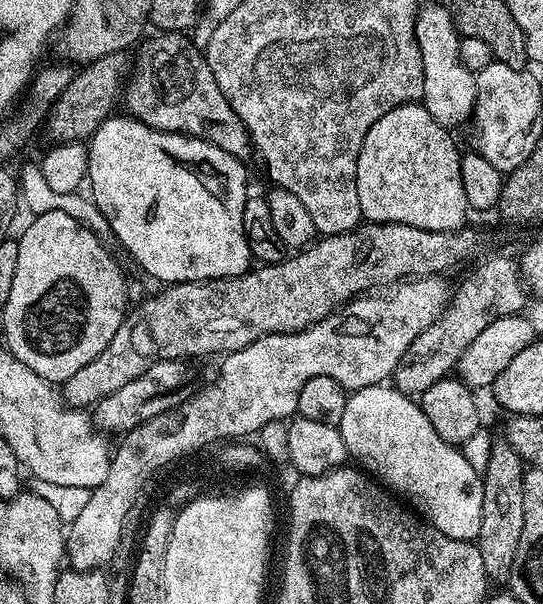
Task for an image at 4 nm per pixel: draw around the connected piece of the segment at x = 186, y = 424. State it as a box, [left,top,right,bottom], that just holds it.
[65,275,451,571]

